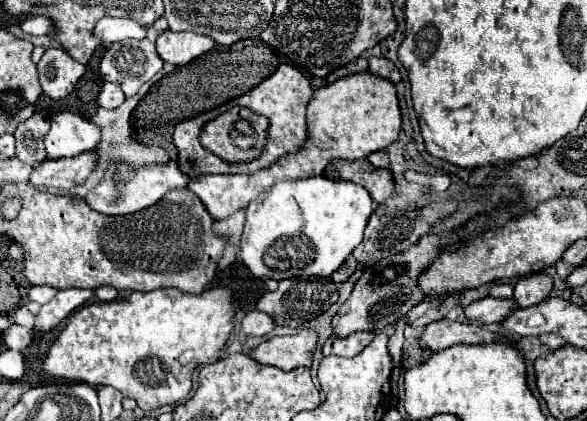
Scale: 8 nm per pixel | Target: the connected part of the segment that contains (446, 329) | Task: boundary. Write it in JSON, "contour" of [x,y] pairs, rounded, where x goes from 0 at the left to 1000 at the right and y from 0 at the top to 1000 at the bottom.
{"contour":[[[763,758],[736,762],[733,772],[726,772],[722,791],[716,796],[716,819],[729,824],[733,834],[753,834],[753,829],[760,829],[767,819],[780,819],[780,815],[804,819],[804,815],[838,815],[838,810],[862,815],[862,805],[855,796],[838,791],[828,777],[797,772],[797,767],[784,767],[784,762],[763,762]]]}

